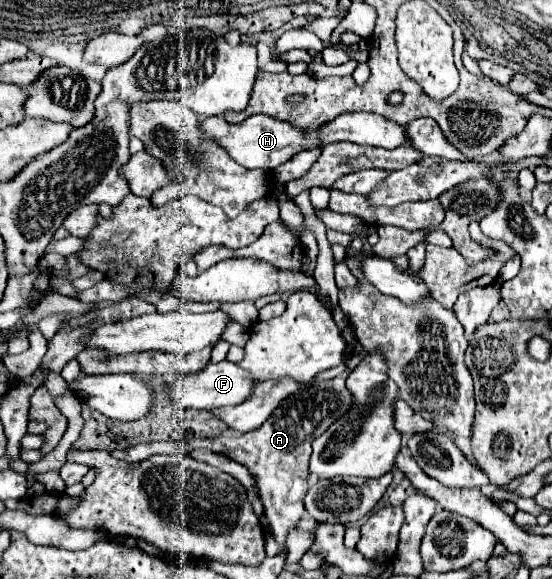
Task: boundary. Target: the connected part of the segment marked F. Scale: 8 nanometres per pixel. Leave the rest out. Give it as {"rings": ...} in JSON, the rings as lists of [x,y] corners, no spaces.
{"rings":[[[222,360],[218,364],[208,364],[204,370],[196,372],[196,374],[184,376],[180,384],[178,384],[178,380],[172,382],[170,398],[174,402],[180,400],[186,408],[212,410],[212,408],[220,408],[220,406],[236,406],[236,404],[248,400],[248,396],[252,396],[254,386],[256,386],[256,380],[252,380],[252,376],[248,376],[248,372],[244,372],[244,368],[240,368],[234,362]]]}

